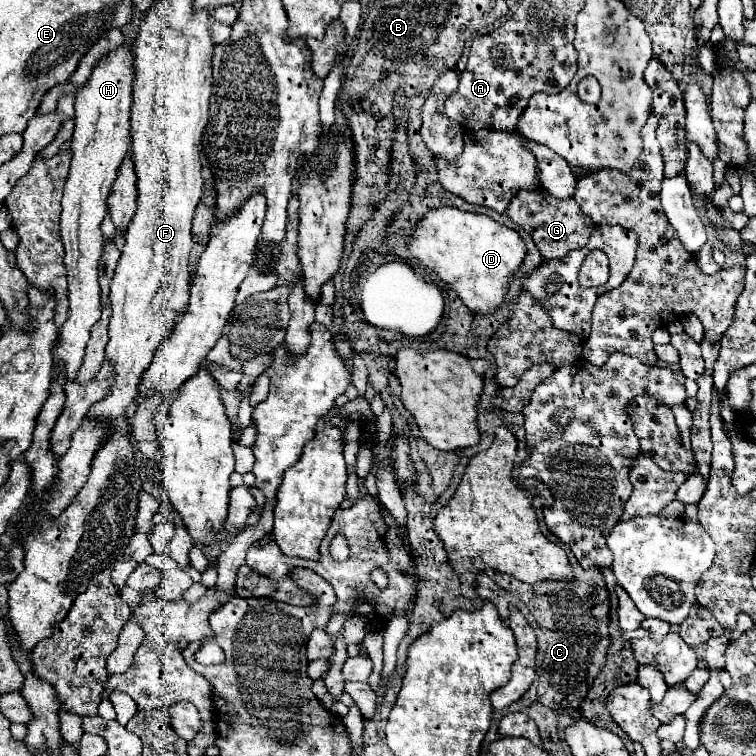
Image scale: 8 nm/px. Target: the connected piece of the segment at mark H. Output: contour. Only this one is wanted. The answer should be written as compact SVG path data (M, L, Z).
M122 45L122 49L112 51L96 65L88 83L80 87L76 93L76 129L72 139L72 167L64 185L62 217L60 217L60 237L64 243L64 265L68 271L68 297L70 297L70 315L66 323L60 327L60 361L64 361L66 379L76 379L76 373L84 359L84 347L90 339L90 329L100 319L98 259L102 255L102 243L104 243L100 223L108 215L106 199L110 193L110 185L116 179L124 151L128 151L130 147L130 107L132 107L132 79L134 79L132 59L134 57L130 45Z

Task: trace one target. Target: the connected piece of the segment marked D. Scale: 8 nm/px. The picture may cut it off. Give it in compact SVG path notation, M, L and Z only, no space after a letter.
M454 207L434 209L434 211L426 213L424 219L416 225L414 237L408 243L408 249L424 267L434 271L444 283L448 283L474 315L490 315L506 303L510 279L518 271L518 267L522 265L522 261L528 253L524 239L514 229L508 229L486 215L466 213L466 211L460 211Z

